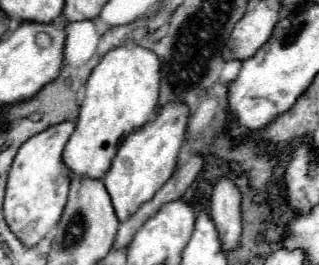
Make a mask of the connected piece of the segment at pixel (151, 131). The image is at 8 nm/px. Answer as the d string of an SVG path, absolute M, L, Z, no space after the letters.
M184 102L164 104L148 124L134 130L122 140L118 154L114 156L112 166L104 176L104 184L108 188L108 194L112 196L112 204L116 208L116 216L120 222L134 214L140 204L148 202L176 170L178 152L186 138L188 116L190 108Z

